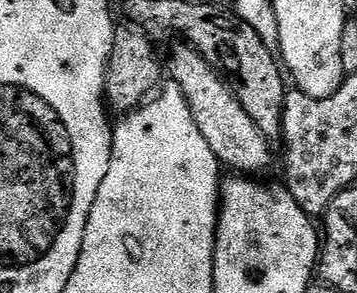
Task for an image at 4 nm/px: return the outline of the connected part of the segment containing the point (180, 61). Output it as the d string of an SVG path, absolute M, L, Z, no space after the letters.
M177 42L173 48L173 53L169 56L169 64L167 60L167 76L168 79L169 76L173 79L170 81L184 94L187 106L191 106L195 126L199 126L199 134L203 134L207 146L211 146L211 154L215 154L215 158L222 169L246 178L257 178L260 177L260 172L265 172L272 166L273 152L269 149L270 137L263 130L259 130L259 126L255 126L255 122L251 122L251 114L247 114L247 110L243 110L239 98L233 93L233 89L223 79L221 73L212 68L194 48L190 48L184 42Z

